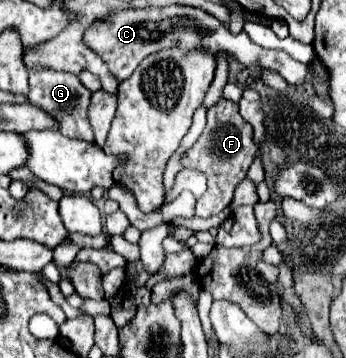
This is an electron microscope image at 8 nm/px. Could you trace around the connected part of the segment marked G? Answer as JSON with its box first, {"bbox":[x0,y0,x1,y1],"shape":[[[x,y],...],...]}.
{"bbox":[29,70,93,140],"shape":[[[41,70],[41,72],[29,72],[29,100],[31,104],[45,108],[45,112],[53,114],[55,120],[61,124],[61,132],[69,138],[81,138],[81,140],[93,140],[93,130],[87,120],[87,108],[91,100],[91,92],[79,82],[79,78],[71,72],[57,72],[57,70]]]}

